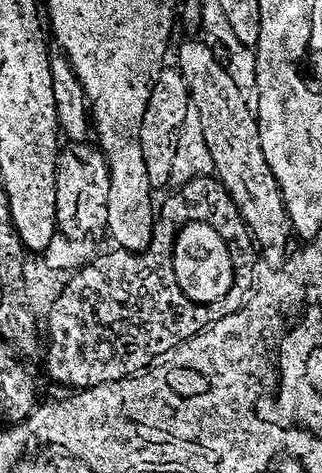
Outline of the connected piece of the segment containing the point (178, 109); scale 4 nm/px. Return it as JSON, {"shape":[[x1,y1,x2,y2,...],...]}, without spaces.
{"shape":[[165,68,161,70,158,80,150,92,150,100,146,100,146,112,142,112,142,124,139,132,142,160,146,164,146,176,154,188,160,188,167,182,173,181,174,156,178,152,178,140,189,109,188,85,180,75,179,69]]}

